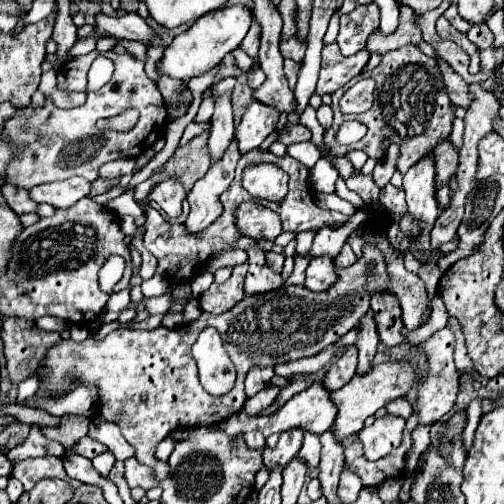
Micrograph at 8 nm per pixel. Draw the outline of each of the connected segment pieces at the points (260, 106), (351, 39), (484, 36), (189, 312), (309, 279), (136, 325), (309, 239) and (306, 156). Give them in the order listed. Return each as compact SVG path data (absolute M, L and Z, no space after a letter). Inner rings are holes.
M253 101L235 129L239 151L247 153L249 149L259 147L265 141L265 137L277 127L277 121L279 121L279 111L267 107L265 103Z
M377 3L357 5L349 15L341 15L341 29L337 43L345 55L353 55L365 47L367 37L379 27Z
M473 25L467 31L467 39L471 43L475 43L479 49L485 49L485 47L491 47L493 45L493 33L489 31L487 25Z
M191 299L191 303L187 303L185 309L183 309L183 319L185 319L185 323L195 321L199 315L201 315L201 311L199 311L199 301L197 301L197 299Z
M329 255L313 257L305 271L305 287L311 291L323 291L335 283L335 277L337 275L333 267L333 257Z
M151 315L151 317L147 317L145 321L133 321L131 329L157 329L157 327L161 327L163 317L165 317L165 315Z
M315 231L301 232L296 236L296 253L301 255L308 255L311 250Z
M313 141L295 143L295 145L289 147L287 153L293 155L293 157L299 157L299 161L301 161L303 165L307 165L309 169L311 169L311 167L317 163L317 159L321 157L321 153L319 153L319 149L317 149L317 145L315 145Z

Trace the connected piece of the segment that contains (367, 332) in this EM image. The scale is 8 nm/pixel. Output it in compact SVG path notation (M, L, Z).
M365 315L359 321L361 333L357 339L357 347L359 347L359 365L357 365L357 375L363 375L365 371L371 371L373 365L373 357L377 353L377 345L379 345L379 337L377 337L377 327L371 315Z

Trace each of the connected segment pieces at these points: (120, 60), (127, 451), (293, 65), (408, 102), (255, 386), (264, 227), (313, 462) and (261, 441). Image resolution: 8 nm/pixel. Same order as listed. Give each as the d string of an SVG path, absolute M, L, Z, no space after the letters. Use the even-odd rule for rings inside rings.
M107 51L101 53L115 63L115 73L111 81L95 93L87 93L85 105L77 109L57 109L51 101L45 103L43 109L35 109L33 115L13 115L3 135L11 137L15 143L27 143L23 153L15 157L15 161L7 167L7 183L23 189L31 189L41 183L61 181L73 175L95 181L99 177L97 167L101 163L119 159L119 157L139 157L147 151L163 133L167 125L167 109L157 89L157 83L151 81L143 69L141 61L135 61L129 53ZM127 107L139 109L141 117L131 131L99 131L97 121L101 117L119 115Z
M97 415L97 419L91 419L91 423L89 423L89 437L107 445L119 461L133 455L133 447L125 443L117 423L103 423L103 419L99 419L99 415Z
M285 59L285 75L287 75L287 81L289 81L291 91L295 89L295 79L299 75L299 69L301 69L301 63L297 63L293 59Z
M405 45L405 47L399 47L395 51L387 51L383 55L381 63L373 71L359 73L357 77L353 77L347 83L347 87L343 85L339 91L333 93L331 107L335 111L335 119L333 119L331 129L325 131L325 145L335 155L345 155L349 149L351 151L361 149L369 157L381 159L385 155L385 151L381 149L381 139L389 137L393 143L399 143L399 147L401 147L397 169L401 173L405 173L423 155L431 153L439 139L445 139L451 133L451 121L455 115L451 111L451 101L447 97L447 91L445 91L445 85L441 79L441 71L437 67L437 61L433 57L427 57L425 53L421 53L421 49L417 45ZM367 77L373 77L377 83L373 107L365 113L359 113L359 115L343 115L339 111L339 99L343 97L347 87L351 87L359 79L367 79ZM349 119L357 119L357 121L365 123L367 135L361 141L349 145L349 147L343 147L343 145L335 143L335 133L339 129L339 125L349 121Z
M255 367L255 369L251 369L247 373L247 379L245 379L247 397L253 397L261 389L265 389L269 385L269 381L273 379L273 375L275 375L273 367Z
M241 203L237 207L237 227L245 235L257 241L275 241L275 237L283 231L281 219L275 211L259 205L259 203Z
M305 433L305 441L303 441L303 447L299 451L299 457L303 457L307 461L309 471L319 465L319 453L321 453L321 443L319 443L317 435Z
M249 431L243 437L245 437L245 443L249 449L263 449L265 447L265 437L257 431Z

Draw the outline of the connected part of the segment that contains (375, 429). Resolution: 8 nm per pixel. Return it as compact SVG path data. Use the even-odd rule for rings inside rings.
M395 415L379 417L371 427L361 429L359 439L363 443L365 457L369 461L377 461L385 457L389 451L393 451L395 447L399 447L403 429L405 429L405 419Z

